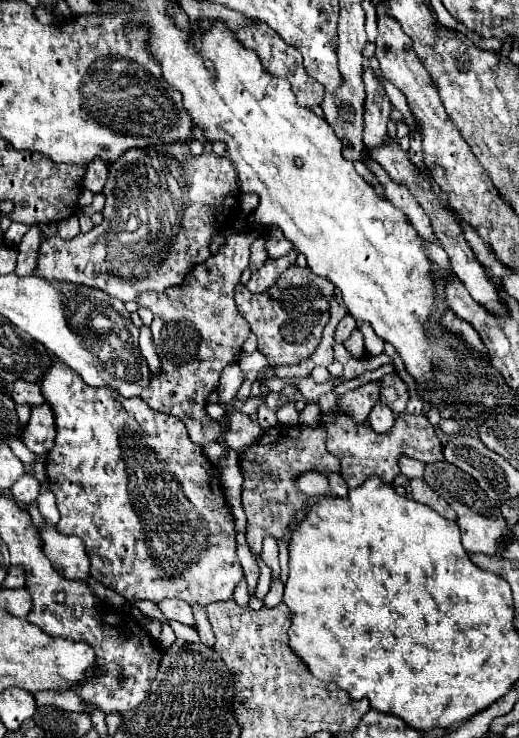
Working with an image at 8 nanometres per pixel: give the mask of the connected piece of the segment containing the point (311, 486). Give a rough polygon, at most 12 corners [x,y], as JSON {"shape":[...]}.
{"shape":[[305,472],[295,480],[307,496],[327,496],[327,478],[319,472]]}

